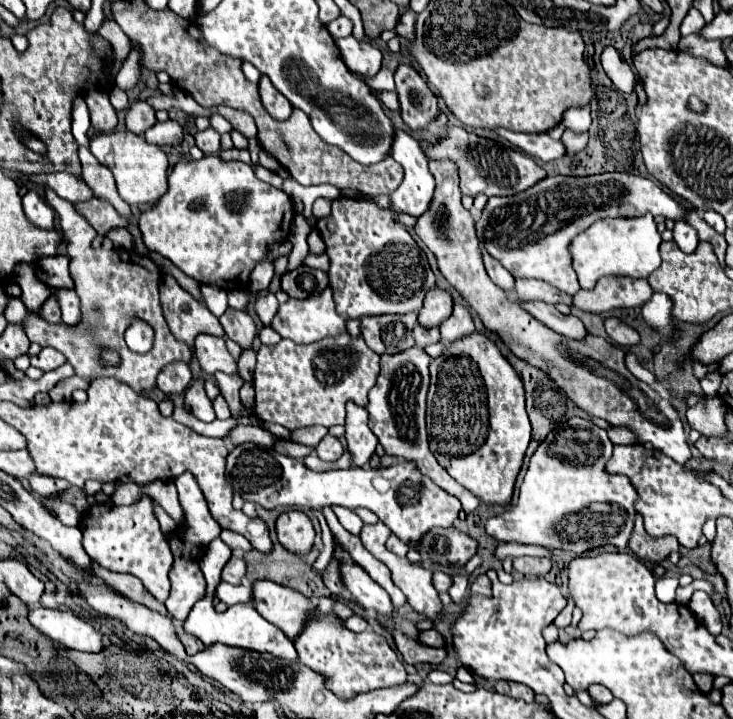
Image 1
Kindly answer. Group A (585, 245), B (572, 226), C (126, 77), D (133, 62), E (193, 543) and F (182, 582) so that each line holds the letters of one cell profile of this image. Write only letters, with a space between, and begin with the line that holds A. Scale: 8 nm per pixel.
A
B
C D
E F

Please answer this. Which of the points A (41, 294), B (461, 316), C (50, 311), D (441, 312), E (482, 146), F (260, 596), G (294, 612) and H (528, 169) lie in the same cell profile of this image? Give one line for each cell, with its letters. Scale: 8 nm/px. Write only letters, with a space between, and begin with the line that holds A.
A
B
C
D
E H
F G

